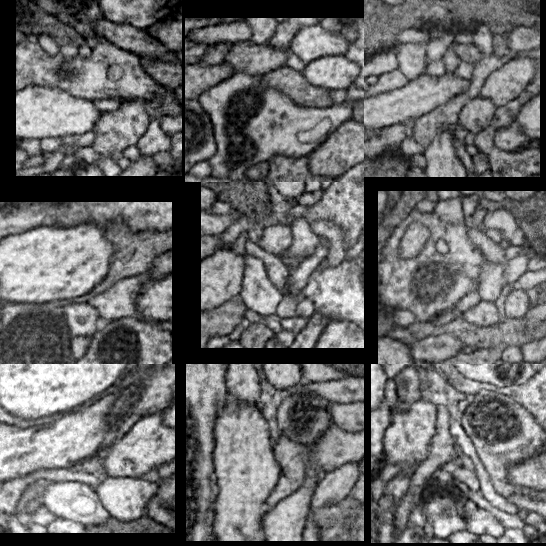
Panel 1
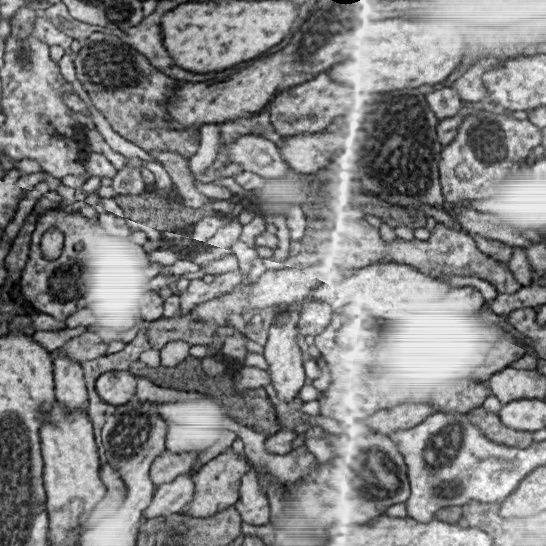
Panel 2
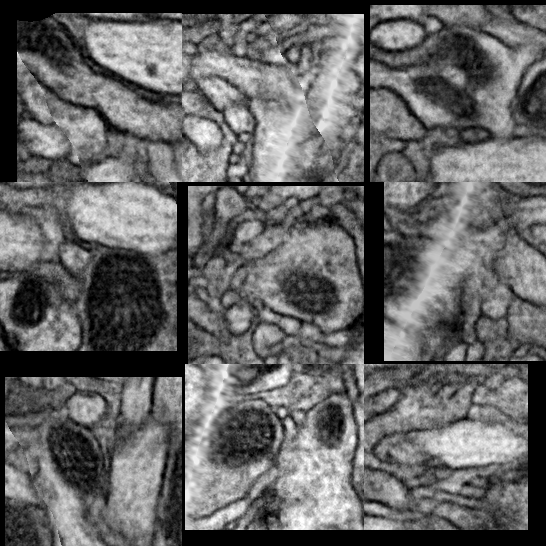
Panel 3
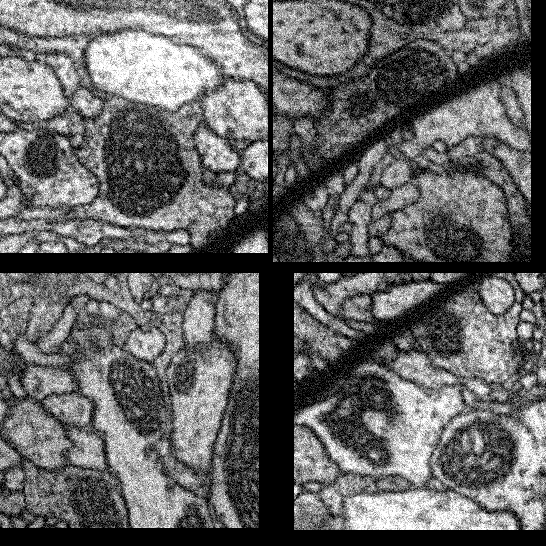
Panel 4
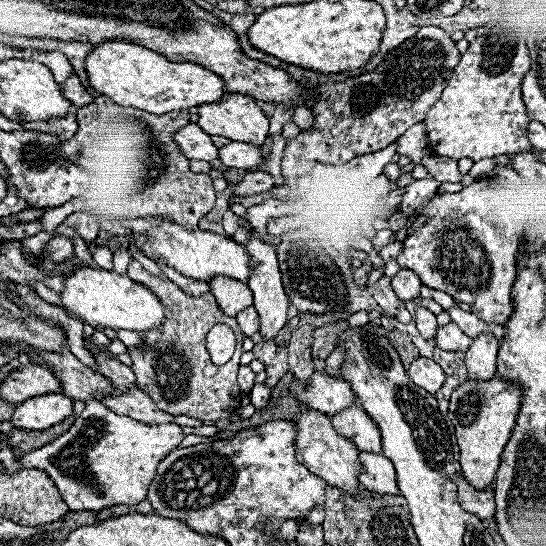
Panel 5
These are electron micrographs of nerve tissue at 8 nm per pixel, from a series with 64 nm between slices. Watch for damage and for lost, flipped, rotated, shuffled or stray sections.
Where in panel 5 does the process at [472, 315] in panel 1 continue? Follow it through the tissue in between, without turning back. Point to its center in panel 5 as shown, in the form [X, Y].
[425, 322]

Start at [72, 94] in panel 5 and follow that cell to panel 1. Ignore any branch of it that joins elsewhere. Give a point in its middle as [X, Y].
[82, 318]

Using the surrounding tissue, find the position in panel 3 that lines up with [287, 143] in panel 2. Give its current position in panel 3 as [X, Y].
[87, 163]

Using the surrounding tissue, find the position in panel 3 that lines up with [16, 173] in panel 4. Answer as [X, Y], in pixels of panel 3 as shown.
[2, 324]

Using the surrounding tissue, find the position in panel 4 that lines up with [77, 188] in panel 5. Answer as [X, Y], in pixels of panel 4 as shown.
[81, 196]

